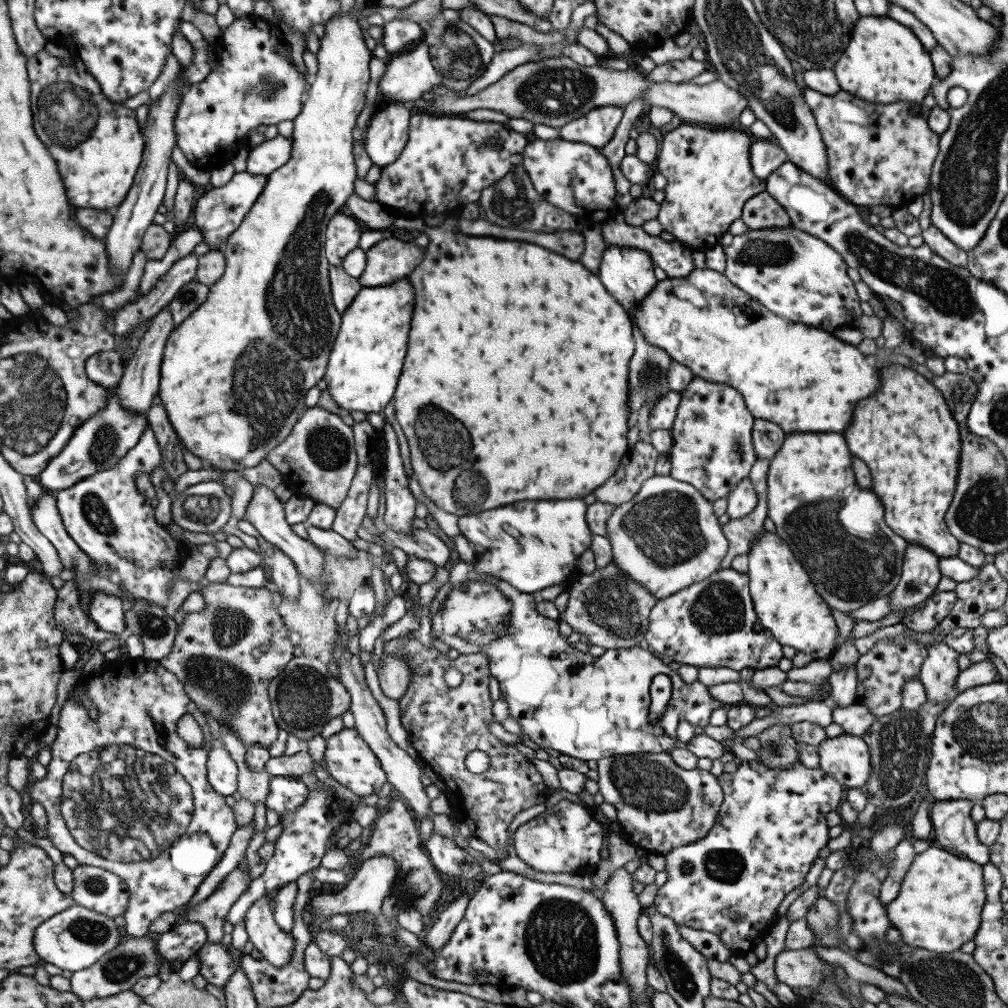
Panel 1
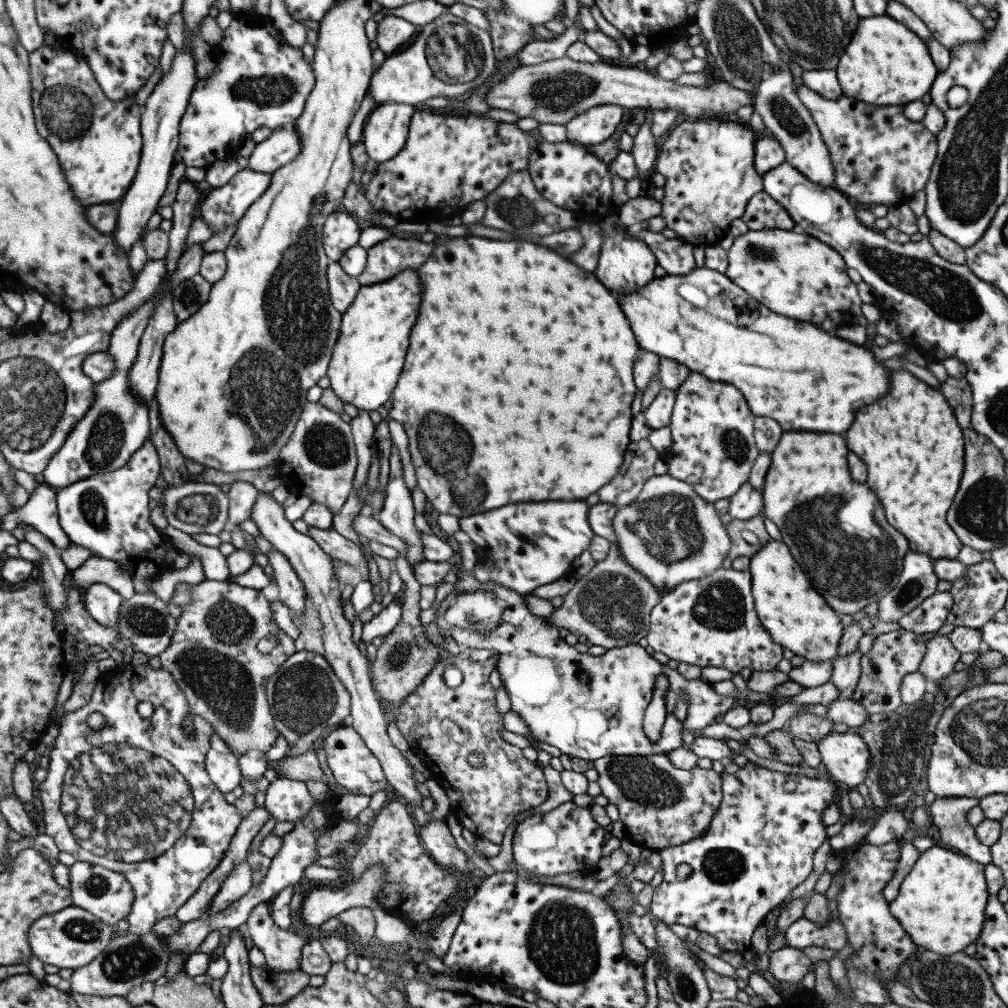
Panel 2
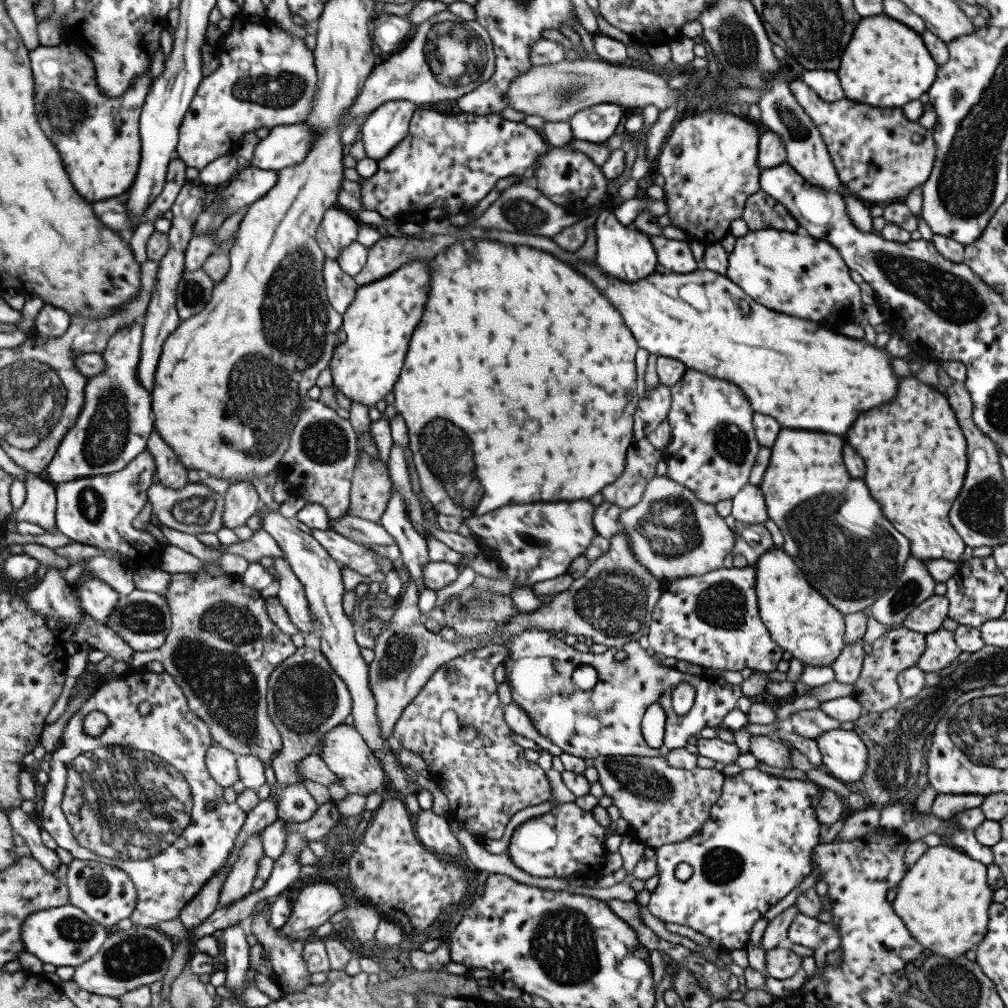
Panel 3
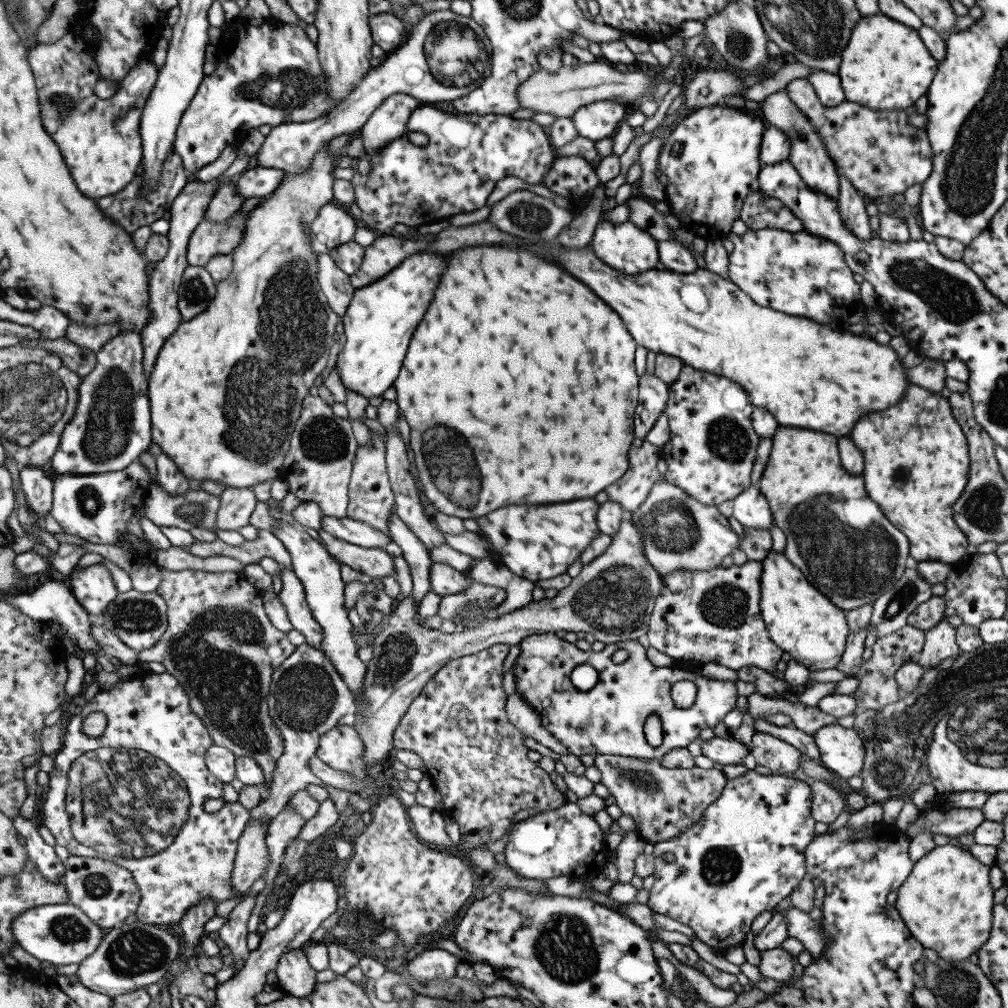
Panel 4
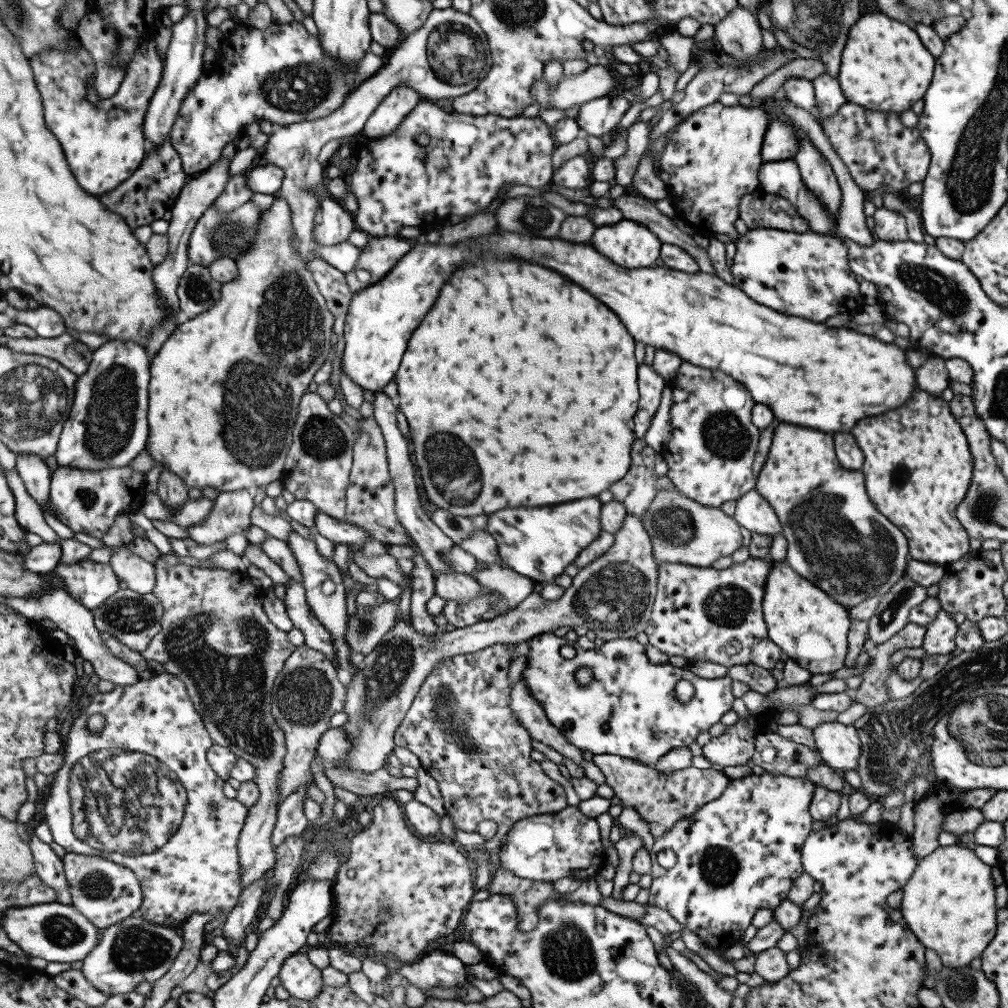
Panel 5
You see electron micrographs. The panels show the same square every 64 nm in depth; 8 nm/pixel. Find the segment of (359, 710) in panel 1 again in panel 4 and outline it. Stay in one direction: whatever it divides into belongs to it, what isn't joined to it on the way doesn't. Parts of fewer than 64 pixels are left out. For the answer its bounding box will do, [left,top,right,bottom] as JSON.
[273,521,367,700]

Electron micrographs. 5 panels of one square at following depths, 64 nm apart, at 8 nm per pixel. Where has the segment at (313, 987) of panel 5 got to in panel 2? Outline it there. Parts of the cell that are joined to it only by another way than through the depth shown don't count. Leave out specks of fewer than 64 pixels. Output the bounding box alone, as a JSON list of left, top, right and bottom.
[243,902,308,972]

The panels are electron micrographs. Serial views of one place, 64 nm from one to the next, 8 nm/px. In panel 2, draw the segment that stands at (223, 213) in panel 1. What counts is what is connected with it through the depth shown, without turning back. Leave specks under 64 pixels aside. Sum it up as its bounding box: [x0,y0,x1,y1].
[199,167,272,236]

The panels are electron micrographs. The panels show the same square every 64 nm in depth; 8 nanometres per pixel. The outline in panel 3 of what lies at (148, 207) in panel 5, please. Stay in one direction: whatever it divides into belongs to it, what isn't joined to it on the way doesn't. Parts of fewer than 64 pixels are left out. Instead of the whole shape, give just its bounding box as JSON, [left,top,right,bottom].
[92,155,189,232]

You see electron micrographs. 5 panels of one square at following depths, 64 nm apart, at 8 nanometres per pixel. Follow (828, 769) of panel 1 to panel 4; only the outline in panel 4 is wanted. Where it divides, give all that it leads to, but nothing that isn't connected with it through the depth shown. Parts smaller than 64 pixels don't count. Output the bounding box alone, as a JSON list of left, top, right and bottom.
[813,724,866,778]

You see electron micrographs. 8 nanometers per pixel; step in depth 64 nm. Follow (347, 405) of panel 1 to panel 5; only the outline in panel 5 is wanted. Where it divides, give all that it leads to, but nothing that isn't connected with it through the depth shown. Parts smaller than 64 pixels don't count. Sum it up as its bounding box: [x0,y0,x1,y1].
[342,229,917,432]

